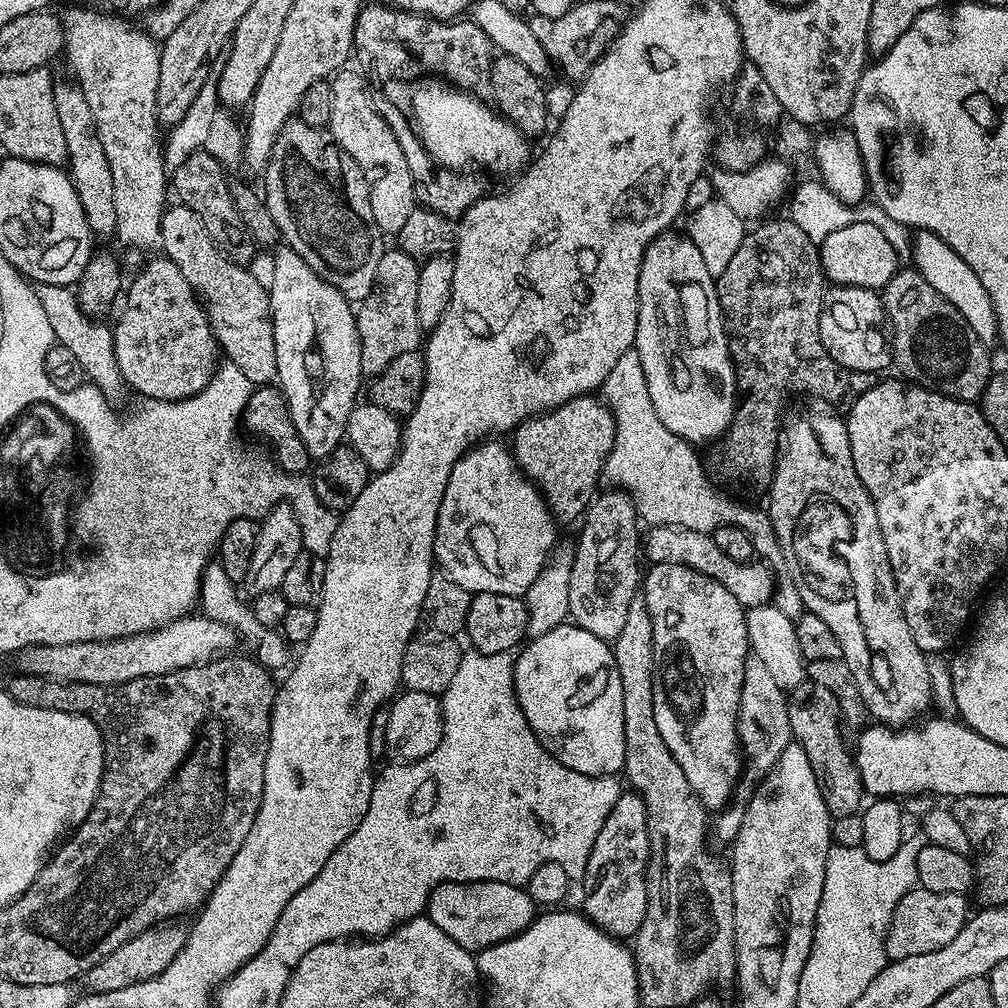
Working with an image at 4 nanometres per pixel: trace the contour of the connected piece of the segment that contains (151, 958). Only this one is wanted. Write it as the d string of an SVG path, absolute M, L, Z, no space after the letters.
M165 922L155 924L153 928L146 929L142 934L138 934L138 938L130 938L130 942L123 943L114 953L98 962L98 966L94 966L90 971L82 977L82 984L89 993L110 993L115 990L126 989L128 986L136 985L138 982L149 980L156 977L177 957L181 952L182 946L186 942L189 934L187 927L183 928L180 922Z

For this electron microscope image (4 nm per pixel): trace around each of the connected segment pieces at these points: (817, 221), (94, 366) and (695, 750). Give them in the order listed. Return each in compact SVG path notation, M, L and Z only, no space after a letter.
M814 180L802 183L797 189L795 187L788 204L788 207L790 206L790 212L788 212L790 219L811 241L819 244L835 230L842 230L843 227L856 225L858 222L870 222L872 226L877 226L878 229L882 230L882 234L889 240L900 264L902 266L912 264L913 235L911 229L907 228L904 223L898 222L892 212L882 210L880 206L870 200L863 200L855 205L847 204L827 189L821 181Z
M36 284L35 289L38 302L42 302L42 310L46 310L46 318L50 318L56 343L66 346L66 350L74 350L74 354L78 354L78 362L82 362L85 377L100 388L109 401L116 402L116 399L126 392L126 385L114 356L112 328L109 325L100 324L104 322L83 312L80 309L77 293L71 287L58 284Z
M652 564L642 576L642 595L646 602L646 610L650 610L650 622L654 626L654 722L658 722L658 734L662 734L662 742L674 754L674 762L682 766L682 774L686 774L686 782L694 790L694 794L703 802L705 809L719 810L728 807L733 799L737 784L742 780L742 753L740 739L736 733L736 719L740 709L740 695L742 694L742 674L744 663L750 655L748 646L748 631L746 630L746 609L743 604L726 590L726 586L698 570L685 565Z

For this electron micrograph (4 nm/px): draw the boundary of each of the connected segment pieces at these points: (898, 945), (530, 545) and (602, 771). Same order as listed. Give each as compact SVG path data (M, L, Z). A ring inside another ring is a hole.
M919 886L910 889L892 911L884 943L889 961L914 958L918 954L930 954L930 950L942 950L942 946L950 946L968 921L968 899L964 894L934 894L934 890Z
M492 438L469 448L454 470L450 470L446 490L442 494L442 506L438 506L432 554L439 571L458 582L462 590L473 594L489 592L523 597L558 543L558 524L553 520L539 488L517 468L511 451L496 440L499 439Z
M571 622L562 623L541 636L531 637L514 656L514 690L530 730L534 730L538 742L554 758L558 758L562 766L587 776L616 776L623 773L626 758L626 730L622 718L624 695L616 654L609 641Z

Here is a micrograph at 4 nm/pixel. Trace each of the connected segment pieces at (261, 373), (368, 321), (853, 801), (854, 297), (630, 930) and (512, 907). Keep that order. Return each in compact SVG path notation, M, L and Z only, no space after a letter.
M176 202L165 211L160 220L159 247L163 255L168 257L178 270L182 270L182 278L190 282L190 286L196 292L196 298L204 305L204 313L208 315L208 321L212 332L216 335L216 342L221 353L226 355L227 363L238 366L242 374L253 386L268 386L277 379L276 367L278 366L278 354L274 346L274 322L272 321L272 307L268 297L268 288L260 285L260 280L245 265L235 264L216 243L209 238L206 226L190 206Z
M399 246L389 247L378 262L374 286L365 300L355 309L362 370L364 376L376 376L394 358L417 351L422 344L422 329L418 322L418 274L420 264Z
M813 687L811 691L812 697L805 704L788 709L792 739L803 746L806 750L806 758L810 758L810 766L814 766L818 786L824 789L824 800L828 804L829 814L834 818L855 816L865 803L866 791L859 776L856 757L850 748L844 745L844 736L840 733L842 721L838 698L834 698L834 694L830 694L830 690L825 688Z
M845 284L829 287L824 294L824 305L820 315L820 337L822 338L822 346L826 346L830 358L834 358L834 362L855 372L879 374L887 364L893 363L890 340L886 335L884 301L881 293L871 288L859 288Z
M635 790L621 791L614 810L602 822L598 838L594 838L594 850L590 850L590 862L586 866L586 877L596 876L596 885L584 900L583 915L602 932L617 938L632 938L646 918L648 891L644 877L648 875L648 819L644 799Z
M489 880L446 882L430 894L426 915L434 922L434 926L438 926L438 930L442 930L442 934L454 938L458 946L470 953L479 954L490 946L522 934L522 930L529 928L536 919L538 905L519 884Z

